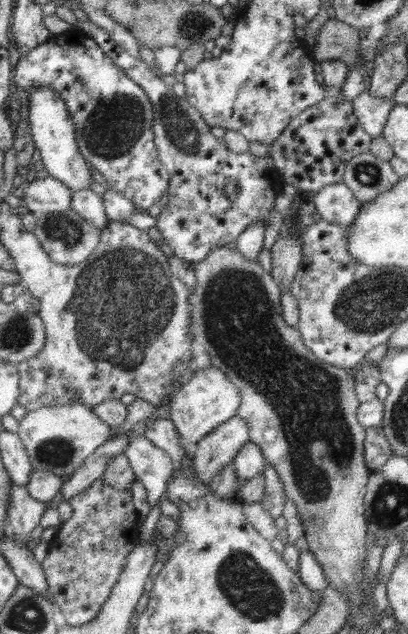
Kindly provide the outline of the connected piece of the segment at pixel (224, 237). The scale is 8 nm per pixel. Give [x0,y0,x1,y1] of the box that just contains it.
[77,20,282,263]

